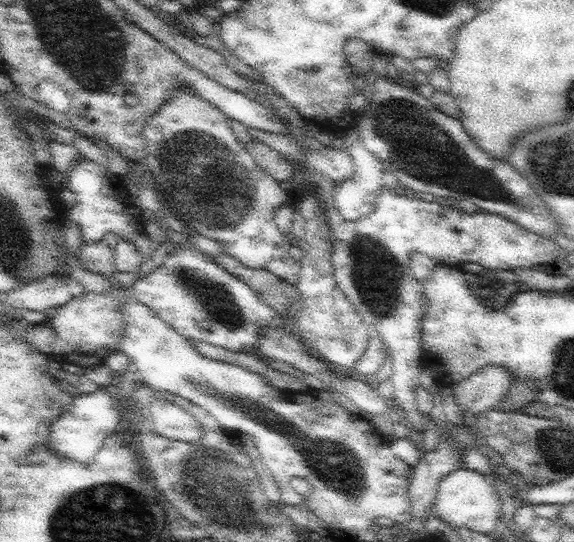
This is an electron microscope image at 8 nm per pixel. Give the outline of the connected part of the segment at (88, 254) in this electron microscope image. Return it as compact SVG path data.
M104 241L96 243L82 243L79 247L80 265L86 270L97 272L105 277L110 277L116 271L114 263L114 250Z

